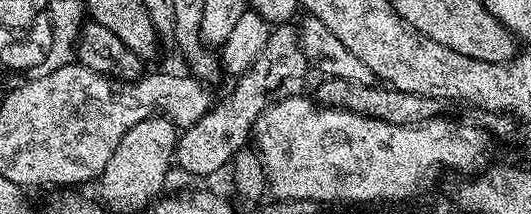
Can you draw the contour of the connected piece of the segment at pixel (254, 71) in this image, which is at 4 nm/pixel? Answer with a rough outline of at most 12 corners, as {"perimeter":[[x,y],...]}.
{"perimeter":[[297,29],[177,139],[176,168],[209,177],[247,145],[268,105],[304,94]]}

